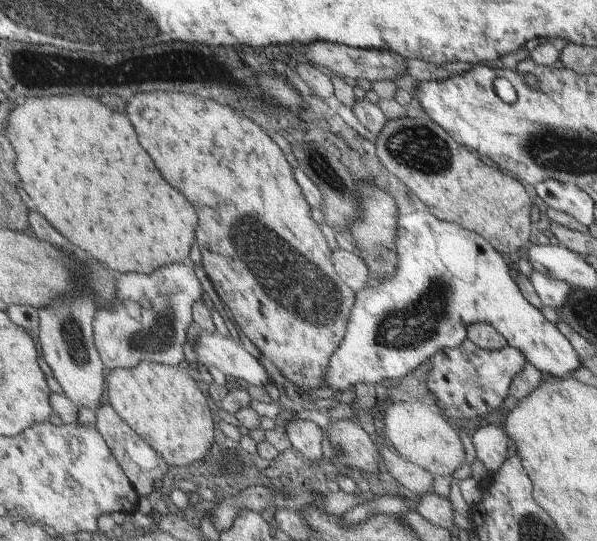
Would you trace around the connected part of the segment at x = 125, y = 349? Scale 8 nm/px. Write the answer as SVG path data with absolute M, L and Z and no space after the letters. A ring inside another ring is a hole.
M190 263L162 267L152 275L128 273L118 277L119 299L114 308L100 308L93 328L95 344L107 371L132 369L143 361L178 366L184 361L184 343L195 319L192 309L205 289Z

